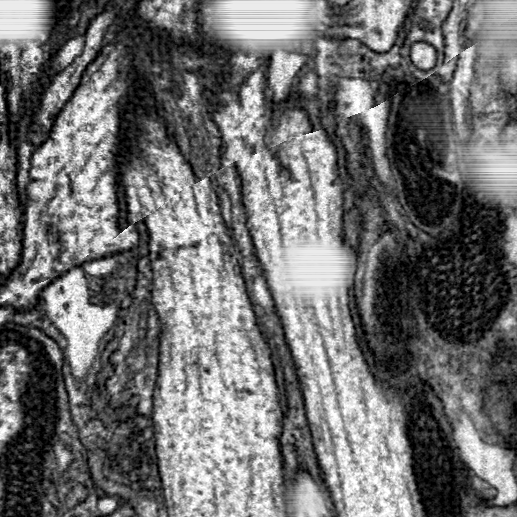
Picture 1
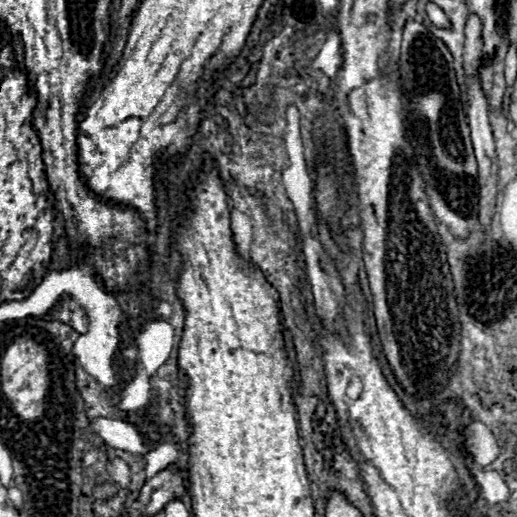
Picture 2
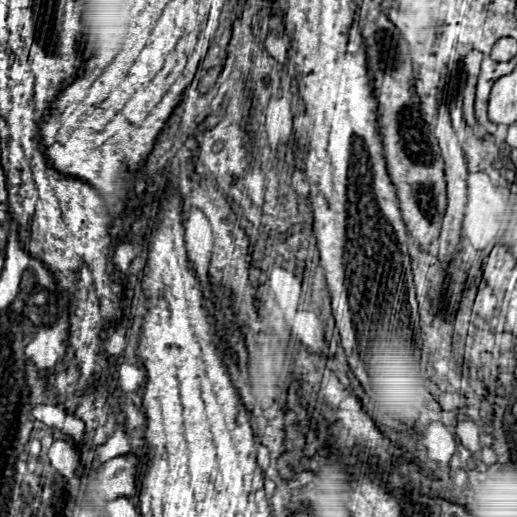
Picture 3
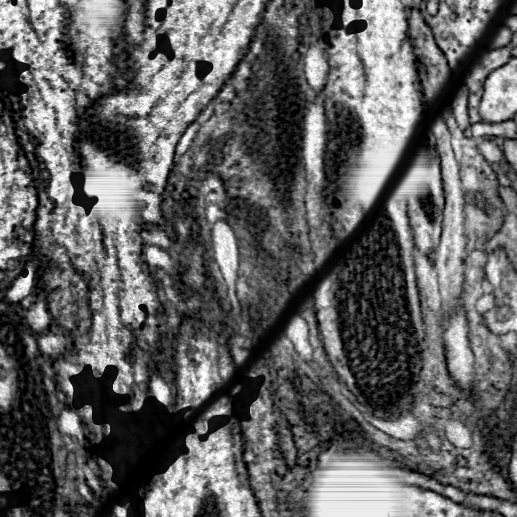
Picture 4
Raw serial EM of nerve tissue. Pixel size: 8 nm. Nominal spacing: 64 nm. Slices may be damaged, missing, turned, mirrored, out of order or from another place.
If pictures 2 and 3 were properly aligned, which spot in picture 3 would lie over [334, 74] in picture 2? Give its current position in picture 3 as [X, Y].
[295, 58]

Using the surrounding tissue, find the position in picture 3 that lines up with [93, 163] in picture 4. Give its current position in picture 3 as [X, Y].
[62, 150]

